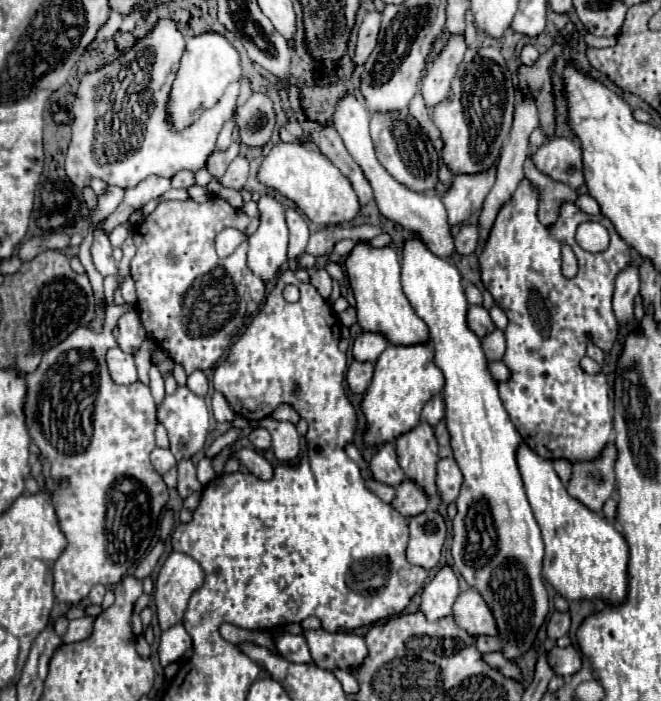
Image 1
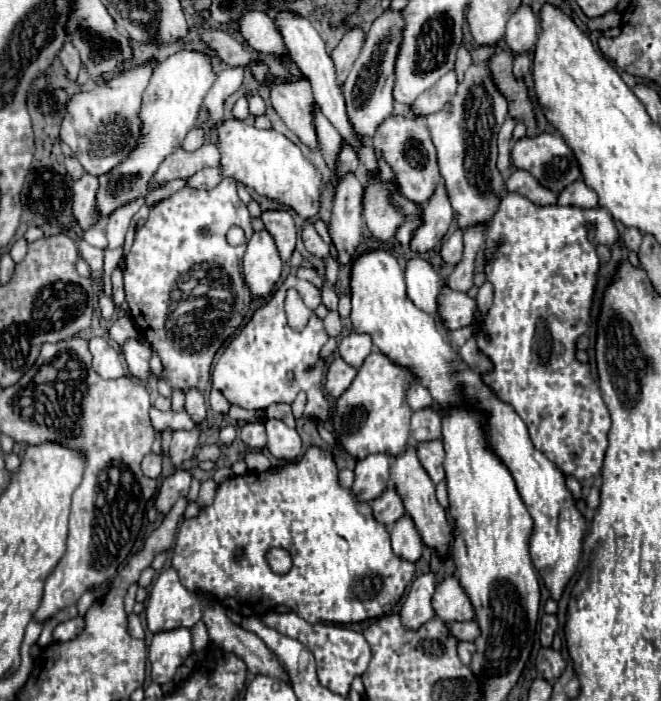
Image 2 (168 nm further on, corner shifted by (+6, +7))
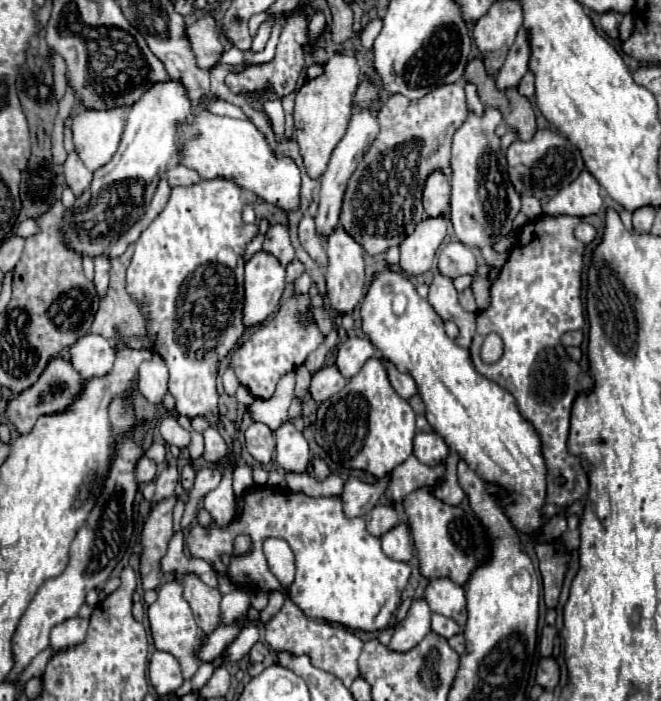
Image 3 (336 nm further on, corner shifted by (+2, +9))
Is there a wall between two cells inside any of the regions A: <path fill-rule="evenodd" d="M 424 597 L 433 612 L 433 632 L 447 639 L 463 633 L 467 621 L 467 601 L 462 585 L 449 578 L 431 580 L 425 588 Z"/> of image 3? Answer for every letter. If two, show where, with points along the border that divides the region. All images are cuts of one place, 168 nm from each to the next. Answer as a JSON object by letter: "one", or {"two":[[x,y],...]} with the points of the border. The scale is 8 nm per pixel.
{"A":{"two":[[433,613],[440,613],[450,617],[462,627]]}}

